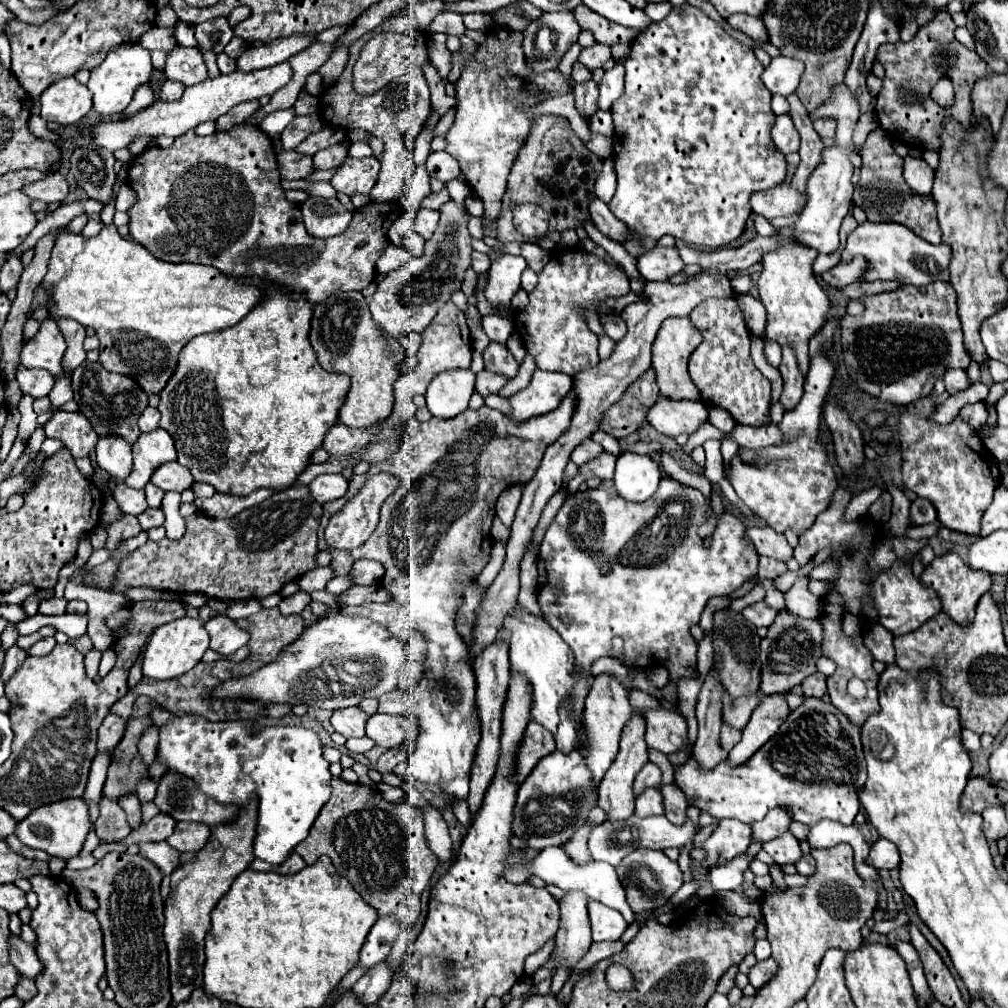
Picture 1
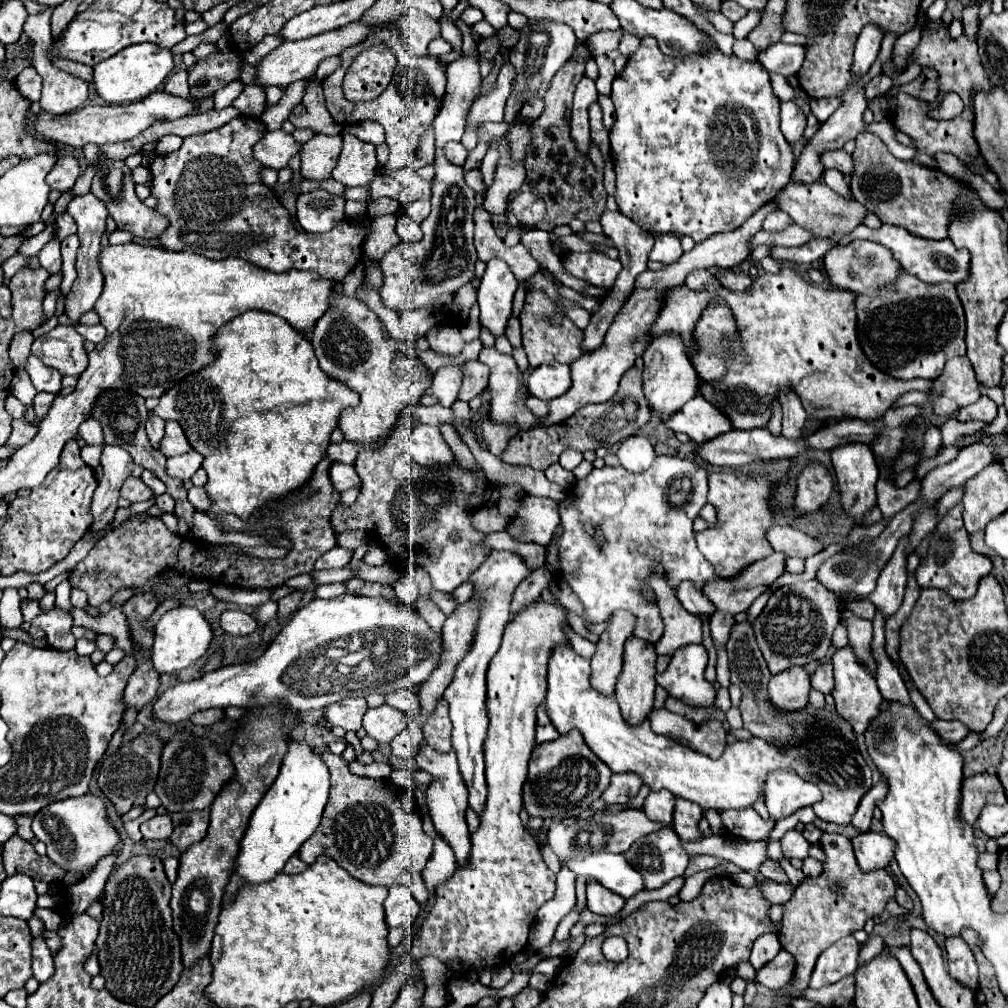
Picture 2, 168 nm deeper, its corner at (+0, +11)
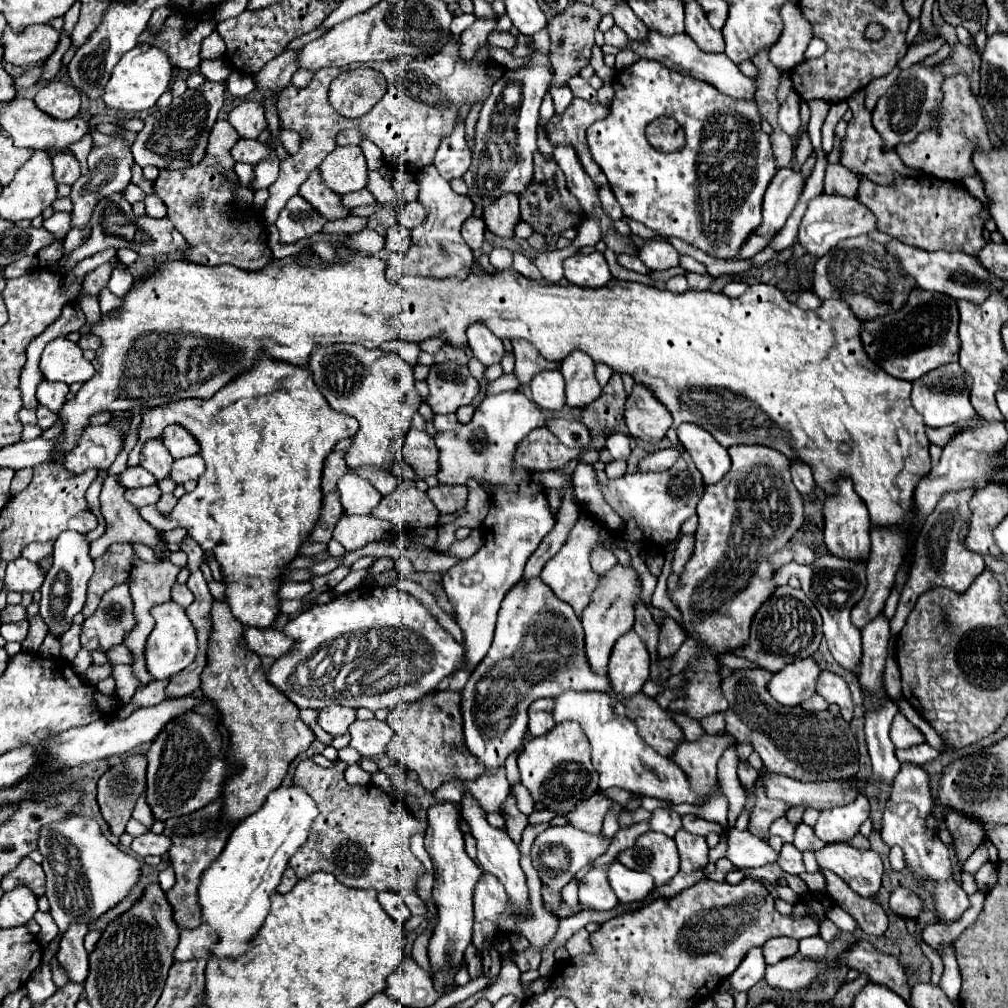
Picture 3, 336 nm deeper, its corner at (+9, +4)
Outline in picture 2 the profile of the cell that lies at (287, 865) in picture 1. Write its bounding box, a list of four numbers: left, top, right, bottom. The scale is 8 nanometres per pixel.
[284,854,308,874]

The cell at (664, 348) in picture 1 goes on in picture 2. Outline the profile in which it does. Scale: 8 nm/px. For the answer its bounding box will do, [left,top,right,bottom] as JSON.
[642,334,698,420]

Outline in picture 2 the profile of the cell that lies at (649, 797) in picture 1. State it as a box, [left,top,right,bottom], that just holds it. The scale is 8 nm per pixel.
[644,792,676,824]

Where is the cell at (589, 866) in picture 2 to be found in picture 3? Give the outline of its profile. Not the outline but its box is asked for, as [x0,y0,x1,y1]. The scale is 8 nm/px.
[607,861,653,903]

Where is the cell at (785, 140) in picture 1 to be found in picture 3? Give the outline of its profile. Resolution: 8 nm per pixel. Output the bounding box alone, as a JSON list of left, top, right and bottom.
[779,91,801,137]

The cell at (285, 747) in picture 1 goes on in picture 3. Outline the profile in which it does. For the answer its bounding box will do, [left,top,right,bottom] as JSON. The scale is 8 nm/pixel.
[197,785,317,957]

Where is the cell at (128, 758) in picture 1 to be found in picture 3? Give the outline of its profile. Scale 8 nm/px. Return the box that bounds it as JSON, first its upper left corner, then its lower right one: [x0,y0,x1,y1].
[97,755,147,837]

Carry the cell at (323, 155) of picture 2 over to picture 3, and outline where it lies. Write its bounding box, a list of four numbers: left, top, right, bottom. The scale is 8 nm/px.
[299,169,349,221]

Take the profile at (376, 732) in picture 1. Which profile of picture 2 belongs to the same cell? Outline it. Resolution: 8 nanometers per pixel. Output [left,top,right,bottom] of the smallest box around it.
[362,704,410,742]

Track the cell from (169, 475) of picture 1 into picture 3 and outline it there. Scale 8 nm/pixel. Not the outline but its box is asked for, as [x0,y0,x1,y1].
[171,455,205,483]

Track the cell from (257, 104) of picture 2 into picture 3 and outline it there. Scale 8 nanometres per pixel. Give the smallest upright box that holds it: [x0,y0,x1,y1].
[229,101,267,139]

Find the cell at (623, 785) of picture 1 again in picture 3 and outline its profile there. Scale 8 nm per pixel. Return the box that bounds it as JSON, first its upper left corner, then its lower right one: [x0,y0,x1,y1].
[609,631,649,701]

